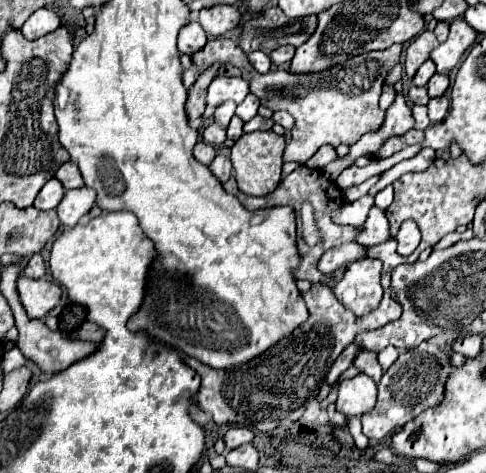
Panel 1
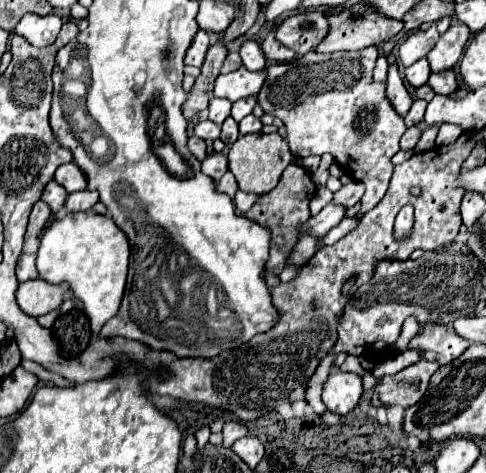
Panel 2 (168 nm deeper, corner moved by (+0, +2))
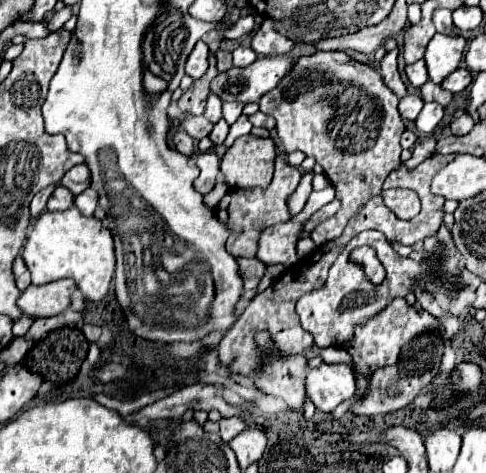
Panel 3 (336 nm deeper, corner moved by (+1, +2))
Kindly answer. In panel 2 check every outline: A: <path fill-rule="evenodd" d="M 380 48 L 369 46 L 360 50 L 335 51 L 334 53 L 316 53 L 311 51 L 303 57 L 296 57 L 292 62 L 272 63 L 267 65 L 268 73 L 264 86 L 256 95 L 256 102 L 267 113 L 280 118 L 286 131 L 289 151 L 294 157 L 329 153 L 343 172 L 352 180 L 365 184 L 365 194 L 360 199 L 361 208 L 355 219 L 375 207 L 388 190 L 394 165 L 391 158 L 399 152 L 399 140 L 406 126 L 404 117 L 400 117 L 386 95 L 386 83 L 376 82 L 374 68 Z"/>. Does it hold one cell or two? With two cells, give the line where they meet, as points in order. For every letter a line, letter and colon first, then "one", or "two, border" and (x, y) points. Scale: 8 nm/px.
A: one

